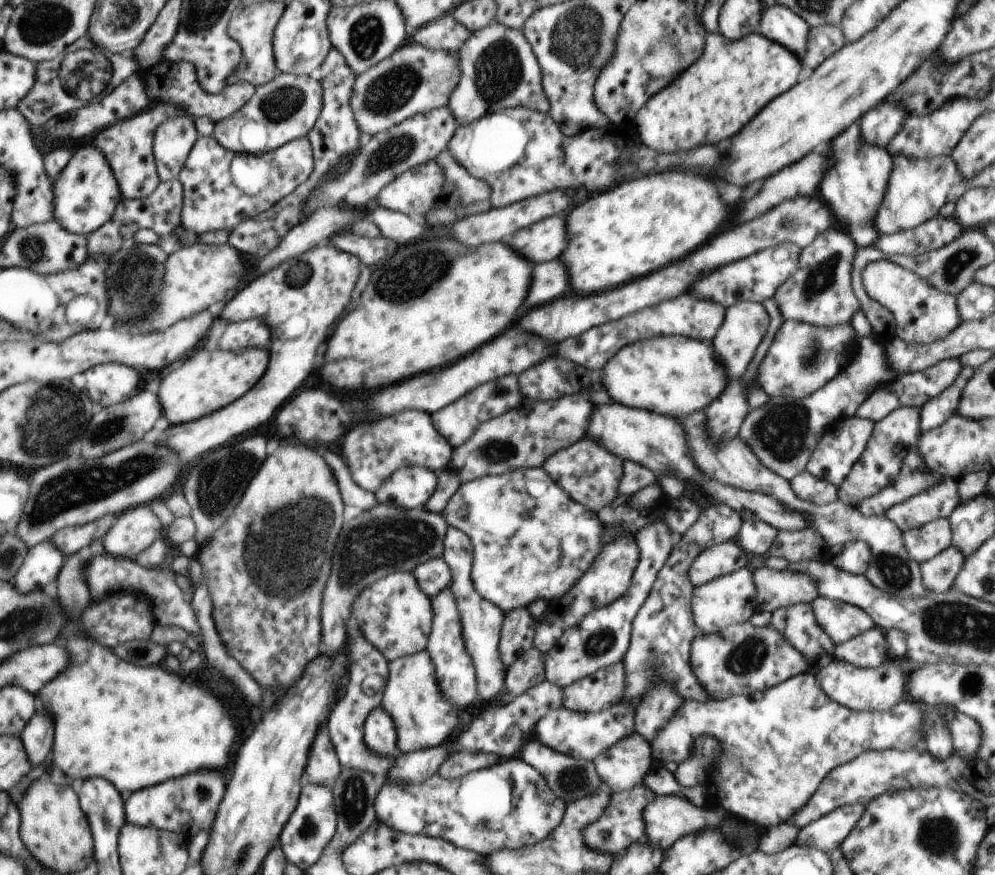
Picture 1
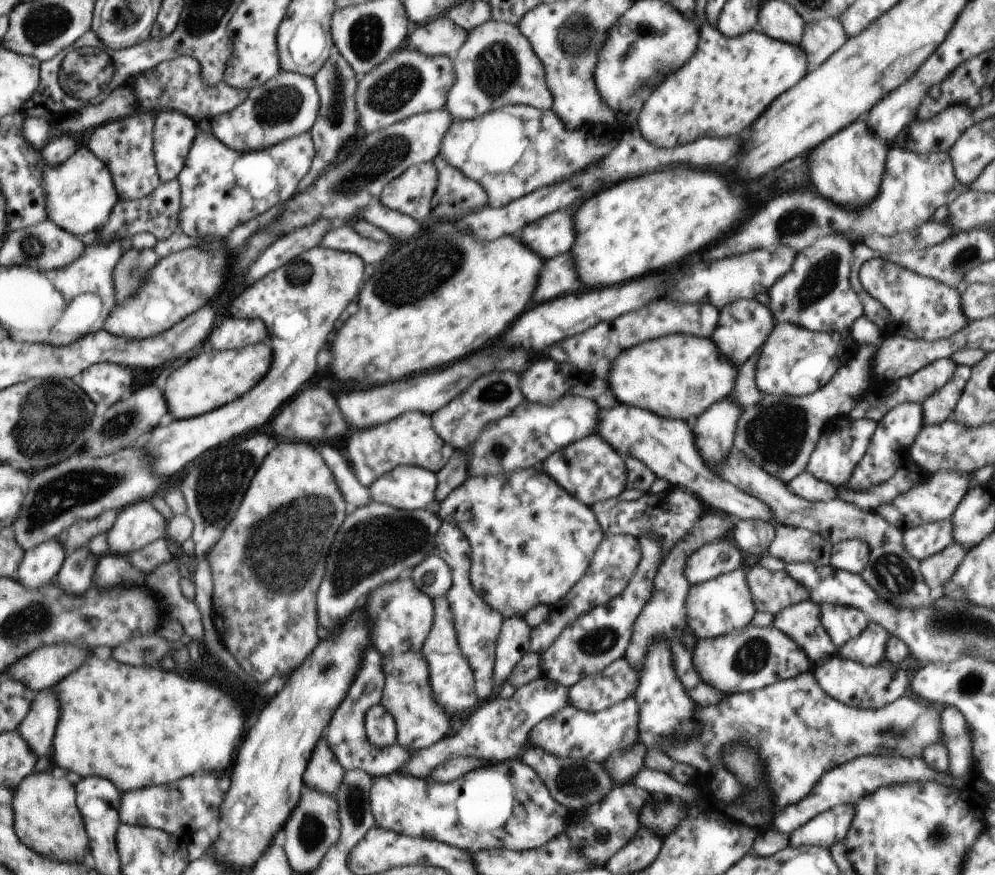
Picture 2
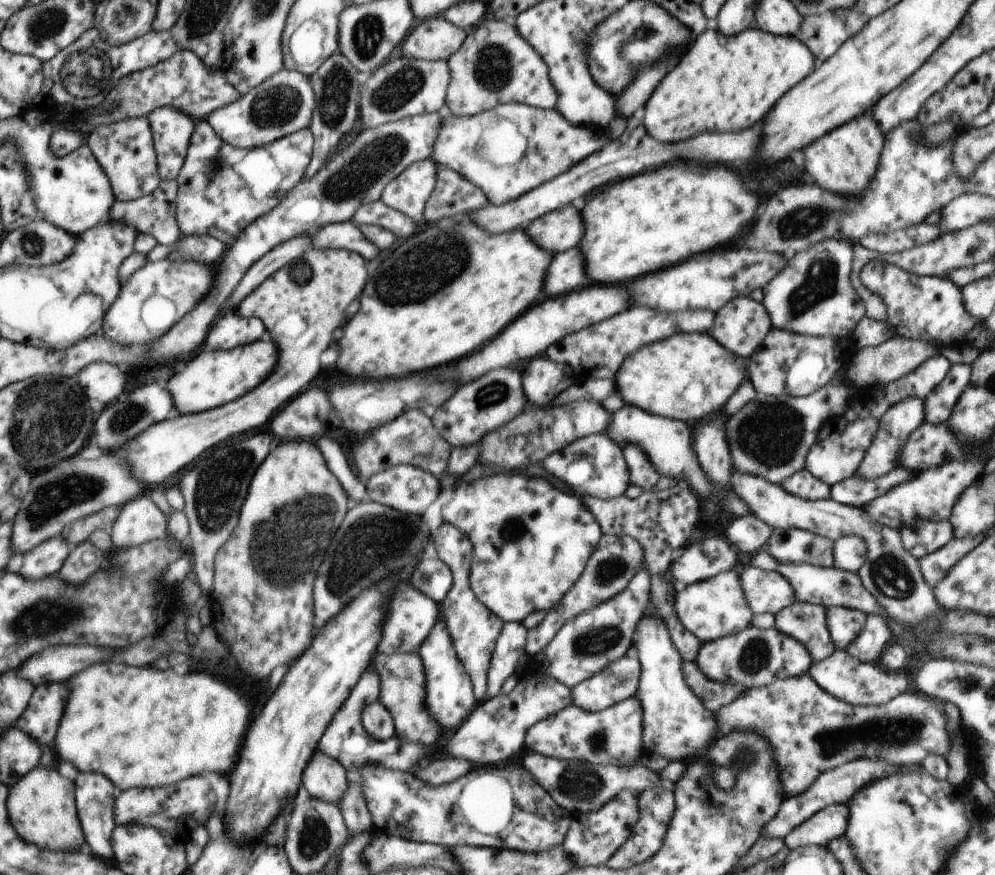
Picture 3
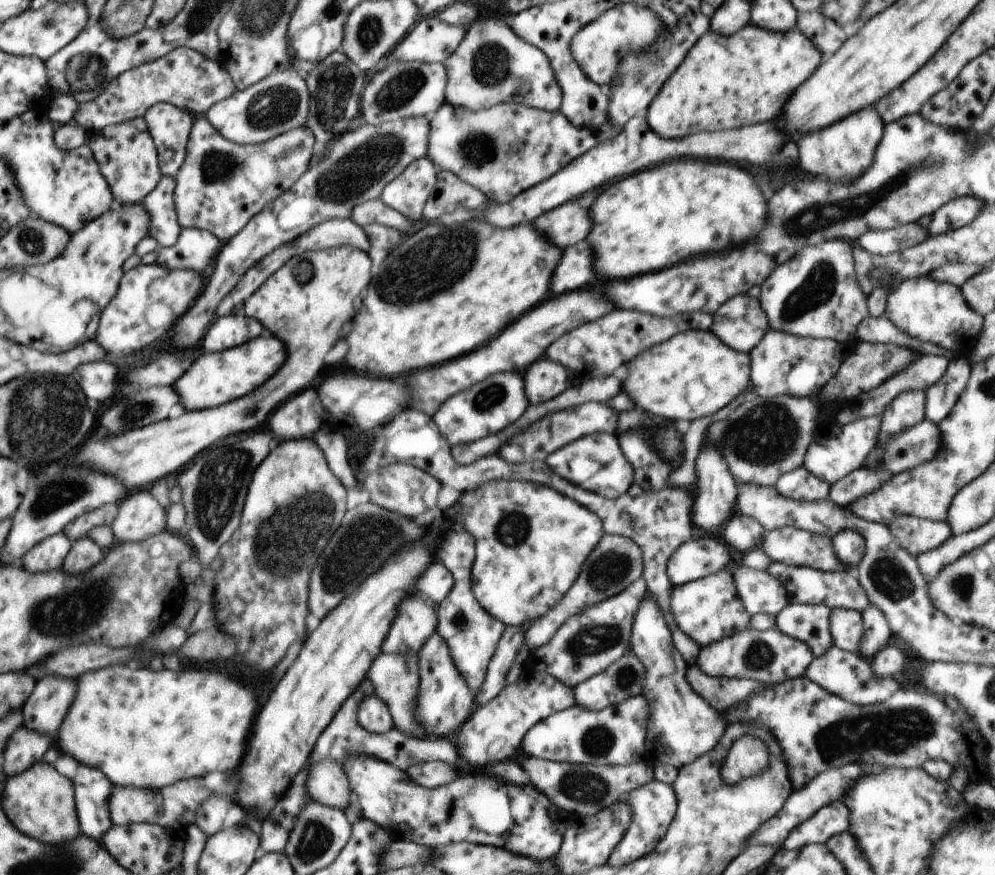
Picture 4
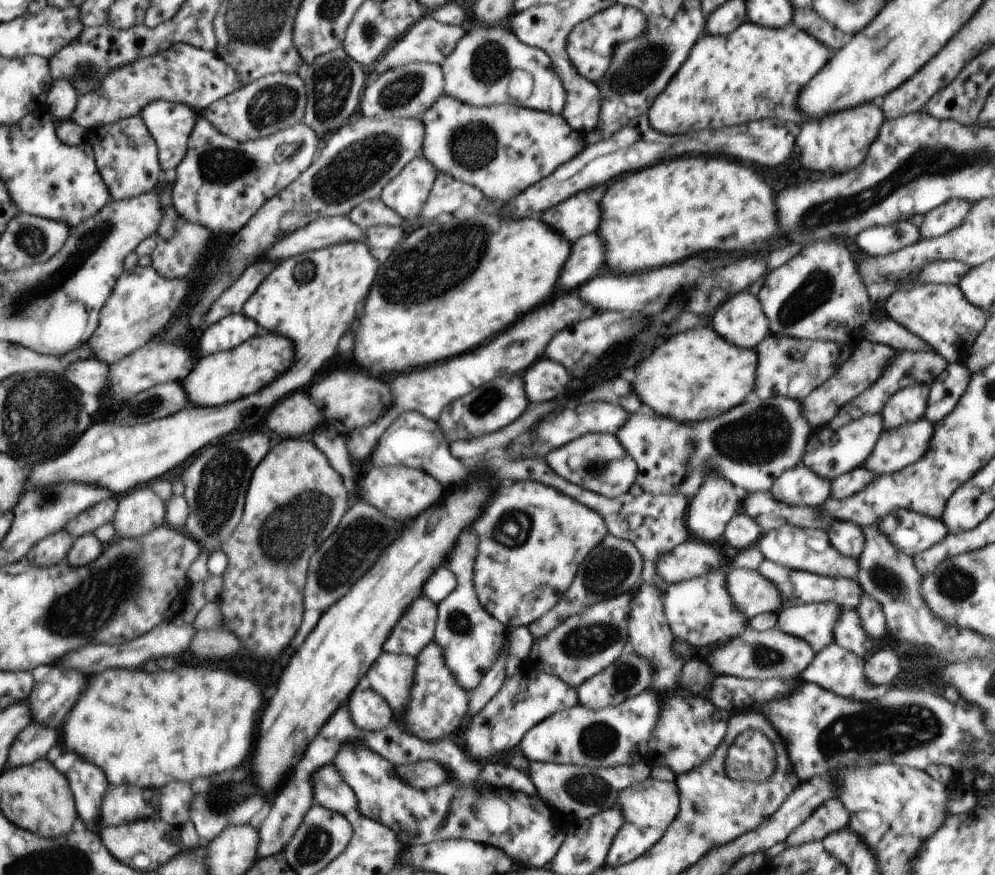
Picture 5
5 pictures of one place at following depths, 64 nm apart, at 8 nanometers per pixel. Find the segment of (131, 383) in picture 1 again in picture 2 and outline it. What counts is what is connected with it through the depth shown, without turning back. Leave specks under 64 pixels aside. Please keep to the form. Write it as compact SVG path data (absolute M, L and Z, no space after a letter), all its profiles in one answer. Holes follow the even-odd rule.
M112 363L93 364L81 374L81 387L94 403L103 400L107 405L113 405L134 383L132 369Z

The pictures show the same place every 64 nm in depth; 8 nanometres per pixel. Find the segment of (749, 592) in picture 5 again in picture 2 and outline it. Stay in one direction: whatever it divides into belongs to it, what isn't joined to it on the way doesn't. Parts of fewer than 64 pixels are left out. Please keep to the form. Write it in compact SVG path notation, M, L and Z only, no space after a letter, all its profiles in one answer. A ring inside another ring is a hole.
M760 565L746 567L746 582L757 612L774 615L786 606L810 601L808 590L785 571L770 571Z

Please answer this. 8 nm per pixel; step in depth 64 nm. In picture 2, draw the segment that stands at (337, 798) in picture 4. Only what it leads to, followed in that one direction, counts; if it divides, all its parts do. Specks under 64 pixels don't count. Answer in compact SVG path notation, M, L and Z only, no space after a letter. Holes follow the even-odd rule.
M320 740L304 772L304 784L318 792L335 796L338 786L342 784L344 774L345 770L340 766L336 756L332 754L332 750L326 746L324 740Z

